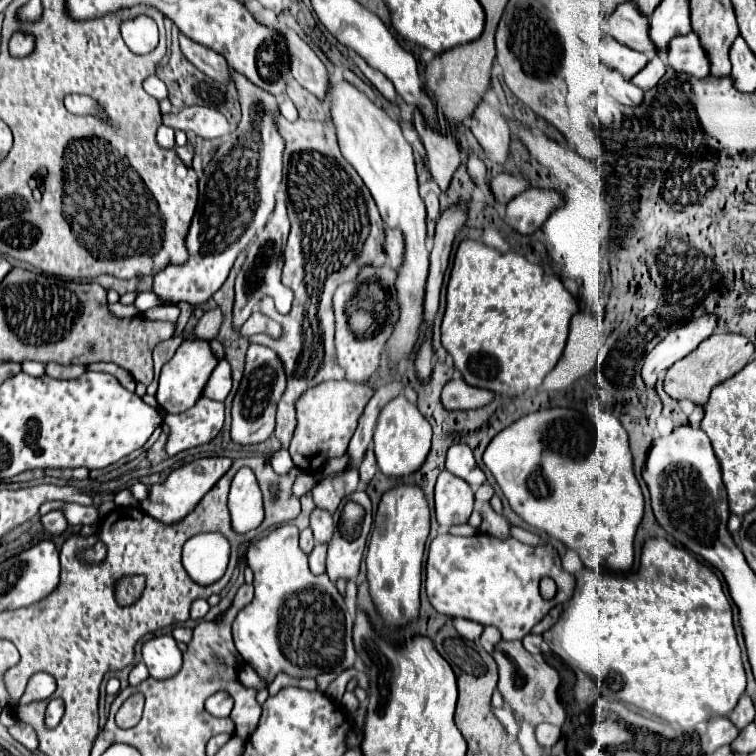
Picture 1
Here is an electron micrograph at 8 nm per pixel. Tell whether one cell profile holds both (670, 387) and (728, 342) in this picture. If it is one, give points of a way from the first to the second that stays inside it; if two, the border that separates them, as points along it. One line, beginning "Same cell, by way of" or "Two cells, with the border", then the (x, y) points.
Same cell, by way of (680, 382)

